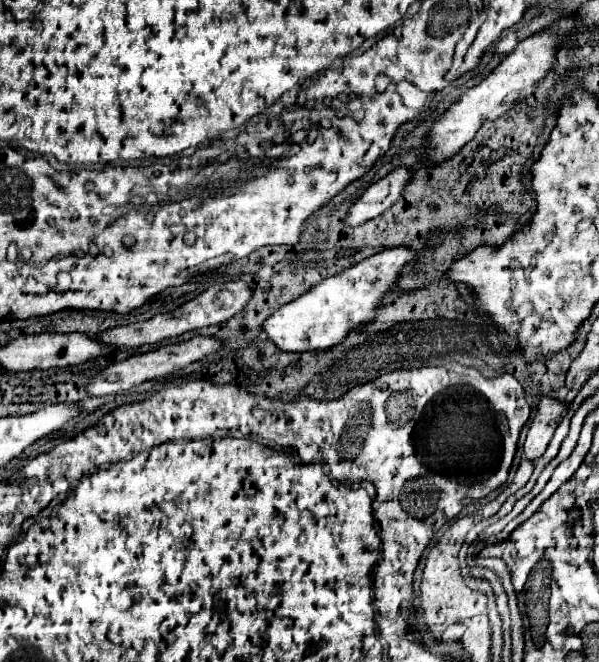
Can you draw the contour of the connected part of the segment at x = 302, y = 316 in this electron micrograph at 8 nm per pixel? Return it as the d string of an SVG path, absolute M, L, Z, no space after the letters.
M409 246L383 250L337 276L321 280L319 286L311 288L311 292L275 310L275 314L265 320L263 330L277 344L277 348L287 352L327 350L343 342L347 338L347 332L363 328L363 324L371 324L379 302L385 298L387 292L397 290L401 278L399 270L411 260L417 260L417 252Z

